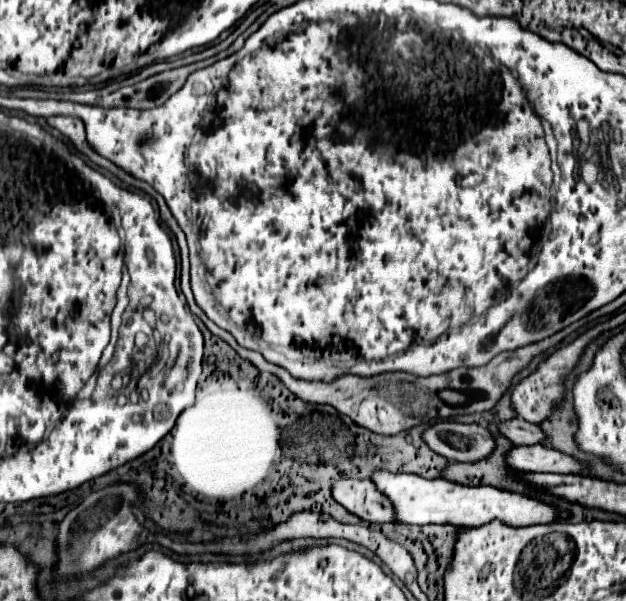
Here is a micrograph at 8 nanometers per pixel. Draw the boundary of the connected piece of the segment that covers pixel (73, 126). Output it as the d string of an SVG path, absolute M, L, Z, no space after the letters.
M54 116L54 118L48 118L48 124L52 128L56 128L60 134L64 134L71 143L75 146L76 150L80 150L82 154L86 154L94 164L106 168L108 172L112 172L114 176L126 180L128 174L122 172L120 168L116 168L112 162L108 162L106 158L100 158L92 148L90 144L86 142L86 130L84 130L84 122L80 118L68 118L68 116Z

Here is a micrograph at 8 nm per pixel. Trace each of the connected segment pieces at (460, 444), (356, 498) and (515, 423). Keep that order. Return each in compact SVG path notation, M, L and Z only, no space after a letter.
M438 422L424 432L424 440L440 456L470 464L486 460L496 448L492 432L478 424Z
M342 478L334 484L332 496L340 502L348 512L356 514L362 520L382 524L382 522L396 522L392 518L392 504L370 480L350 480Z
M512 418L504 426L500 426L502 434L510 438L518 446L532 446L532 444L544 444L544 432L540 430L538 424L530 424L524 418Z

